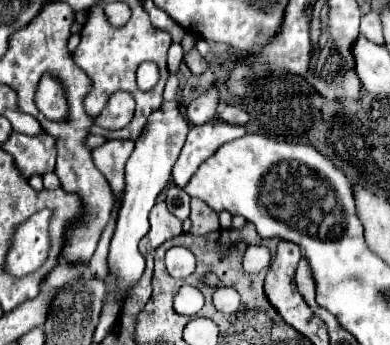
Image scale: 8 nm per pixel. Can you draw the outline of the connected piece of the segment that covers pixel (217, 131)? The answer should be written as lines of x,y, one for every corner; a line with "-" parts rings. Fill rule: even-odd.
207,122
207,124
191,128
191,132
187,134
187,142
179,154
179,160
175,162
173,172
171,172
173,184
179,188
185,188
185,184
195,174
195,170
209,156
213,156
219,146
231,140
237,140
245,134
247,132
243,126
235,126
227,122

